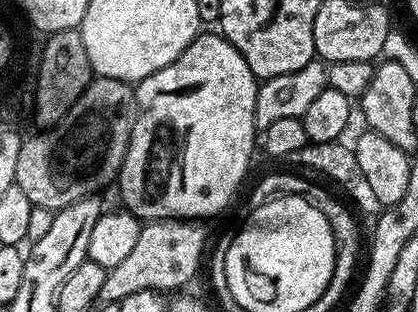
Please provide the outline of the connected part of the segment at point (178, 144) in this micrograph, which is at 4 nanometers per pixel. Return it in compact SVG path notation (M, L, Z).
M200 33L195 36L192 43L184 49L179 57L164 68L157 69L151 75L137 83L134 88L135 106L139 112L135 115L131 125L131 136L127 152L123 158L123 164L117 176L119 183L119 195L123 198L122 206L136 215L140 221L153 219L190 219L192 221L207 221L210 215L223 211L231 203L235 190L243 183L247 175L247 166L251 163L251 154L257 151L257 128L254 119L254 103L257 101L257 93L260 84L257 82L254 73L245 65L245 57L237 53L237 49L222 34L206 35Z

